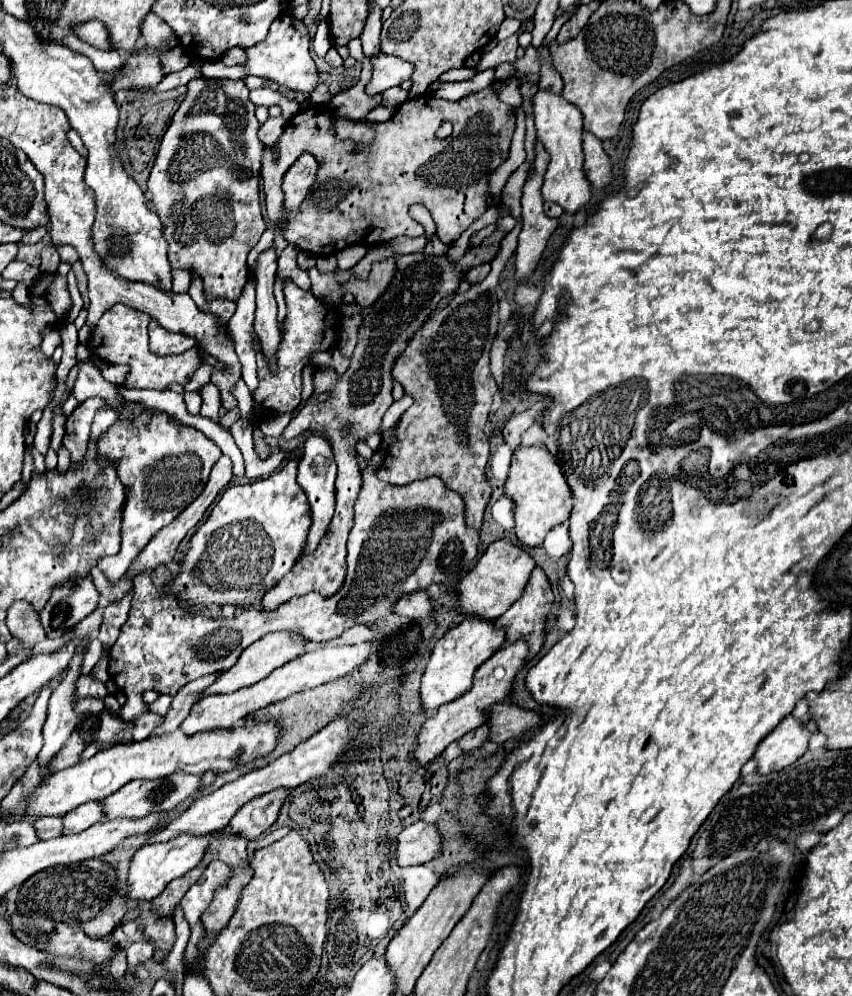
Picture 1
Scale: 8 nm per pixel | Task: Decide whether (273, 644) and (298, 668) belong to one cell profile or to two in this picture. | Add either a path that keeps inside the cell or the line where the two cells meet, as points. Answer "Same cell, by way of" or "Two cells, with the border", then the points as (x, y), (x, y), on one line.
Two cells, with the border (212, 695), (234, 693), (243, 687), (250, 687), (258, 683), (261, 679), (268, 677), (275, 669), (306, 653), (307, 647), (310, 644)

